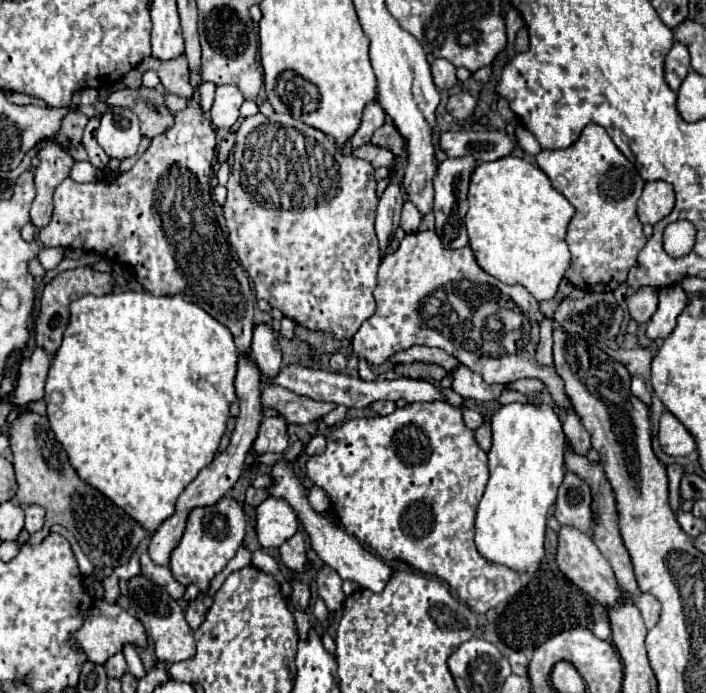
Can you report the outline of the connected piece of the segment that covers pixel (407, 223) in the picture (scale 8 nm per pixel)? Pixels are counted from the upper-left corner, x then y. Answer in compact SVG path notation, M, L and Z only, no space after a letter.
M405 202L403 210L401 210L401 224L399 226L409 234L419 228L419 222L421 222L419 210L415 210L415 206L411 202Z

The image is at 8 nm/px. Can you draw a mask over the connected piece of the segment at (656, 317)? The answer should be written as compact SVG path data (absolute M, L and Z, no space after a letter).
M671 286L671 290L663 290L659 294L659 308L653 314L651 322L647 324L647 332L645 332L647 338L649 340L667 338L675 330L677 318L687 308L687 304L689 298L681 286Z

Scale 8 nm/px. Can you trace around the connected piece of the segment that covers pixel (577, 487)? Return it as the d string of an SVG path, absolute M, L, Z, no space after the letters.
M567 472L563 484L559 486L555 502L555 518L561 526L571 526L591 536L593 522L593 494L589 484L573 472Z

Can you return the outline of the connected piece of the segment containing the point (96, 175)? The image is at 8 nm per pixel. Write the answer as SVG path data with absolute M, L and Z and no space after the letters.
M75 162L71 166L71 174L69 174L75 182L93 182L93 180L99 180L101 178L101 170L99 168L93 168L91 162Z

